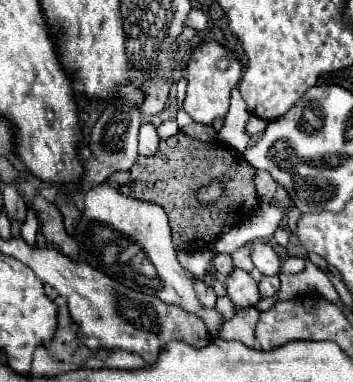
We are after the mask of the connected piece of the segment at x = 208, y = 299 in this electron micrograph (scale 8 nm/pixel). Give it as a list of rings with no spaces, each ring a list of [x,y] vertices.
[[[194,280],[194,292],[196,292],[196,296],[200,296],[200,302],[202,302],[204,308],[216,304],[216,294],[214,294],[214,290],[212,290],[210,286],[204,286],[202,280]]]

